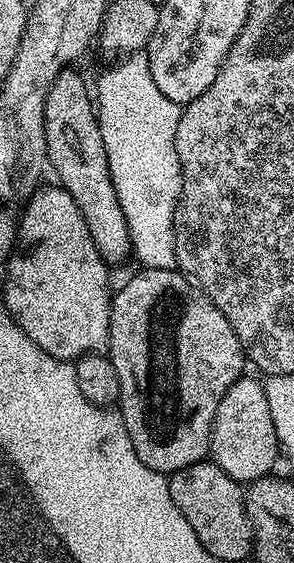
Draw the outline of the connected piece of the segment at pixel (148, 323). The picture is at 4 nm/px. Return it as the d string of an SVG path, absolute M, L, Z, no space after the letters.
M140 269L138 273L120 290L118 287L111 300L109 357L119 381L117 410L137 456L141 456L141 464L170 476L208 457L217 404L221 404L221 396L229 392L231 385L244 377L245 355L229 320L190 278L178 269Z

